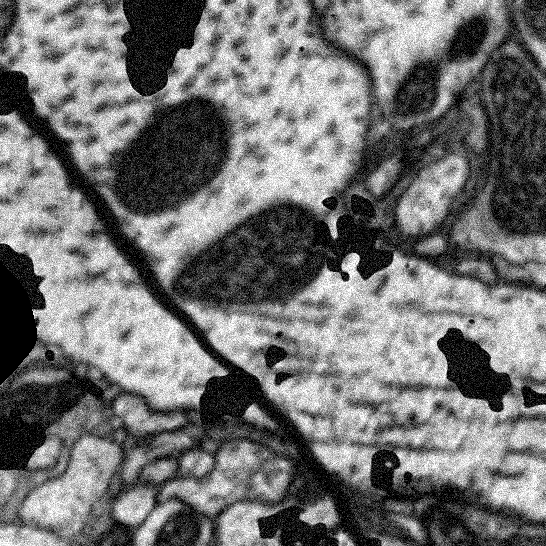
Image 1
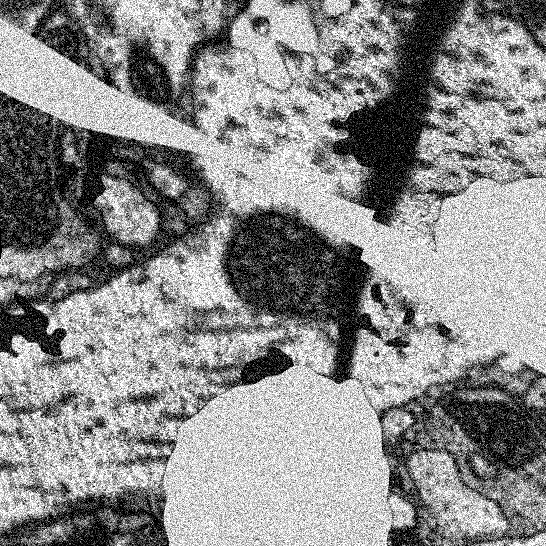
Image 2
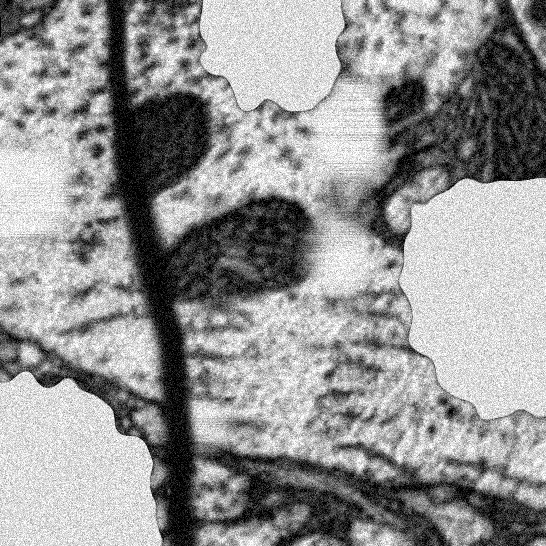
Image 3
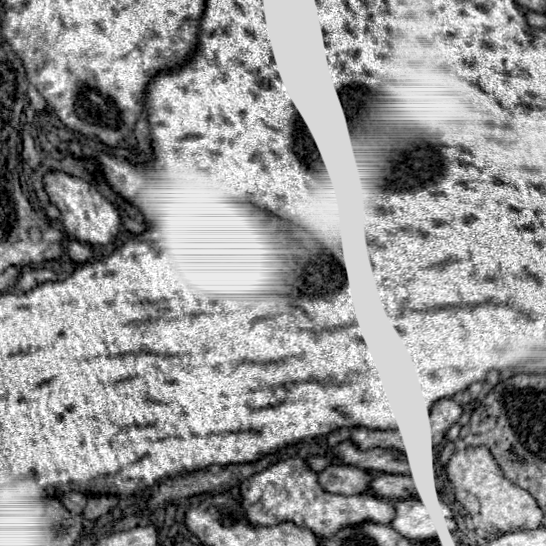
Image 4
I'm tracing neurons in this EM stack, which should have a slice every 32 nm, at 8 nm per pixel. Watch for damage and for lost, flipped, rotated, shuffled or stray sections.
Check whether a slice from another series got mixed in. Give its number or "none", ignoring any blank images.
none

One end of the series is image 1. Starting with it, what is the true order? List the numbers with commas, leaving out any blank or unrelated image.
1, 2, 4, 3

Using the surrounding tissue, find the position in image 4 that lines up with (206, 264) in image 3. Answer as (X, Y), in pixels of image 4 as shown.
(297, 264)

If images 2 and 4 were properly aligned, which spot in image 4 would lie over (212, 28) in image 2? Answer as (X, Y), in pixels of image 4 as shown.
(165, 51)

